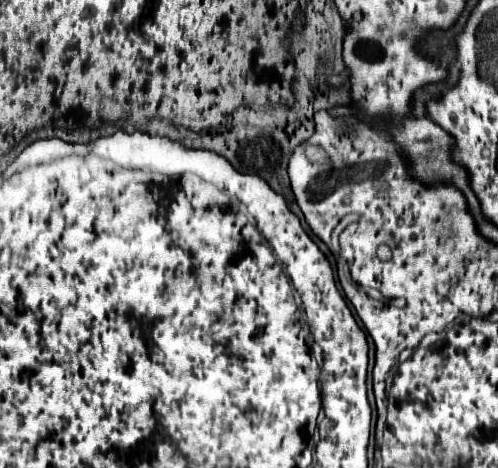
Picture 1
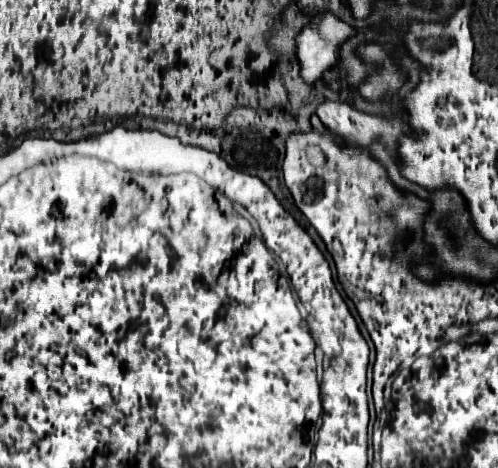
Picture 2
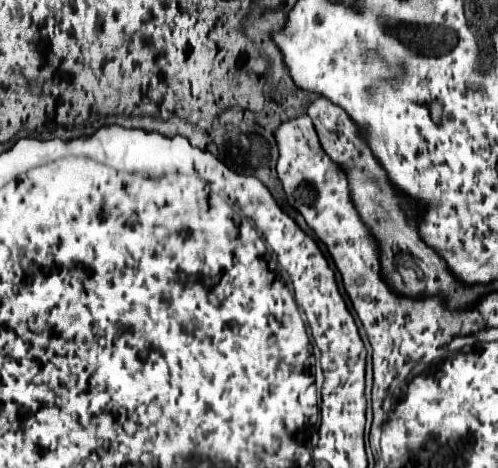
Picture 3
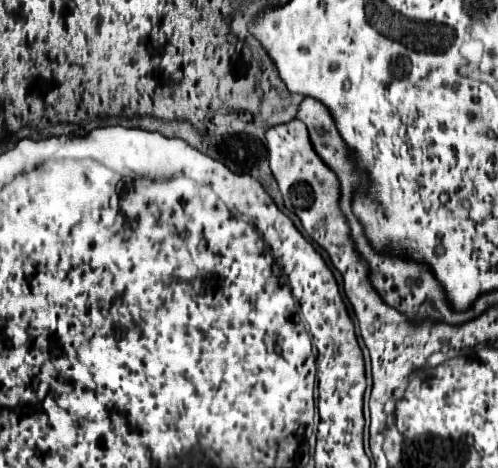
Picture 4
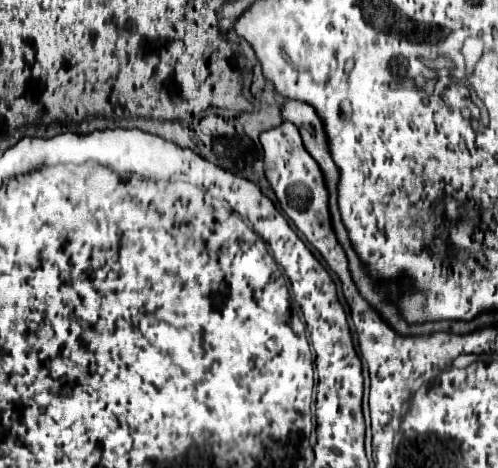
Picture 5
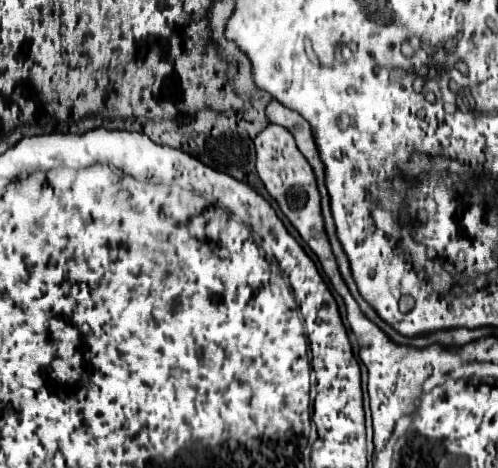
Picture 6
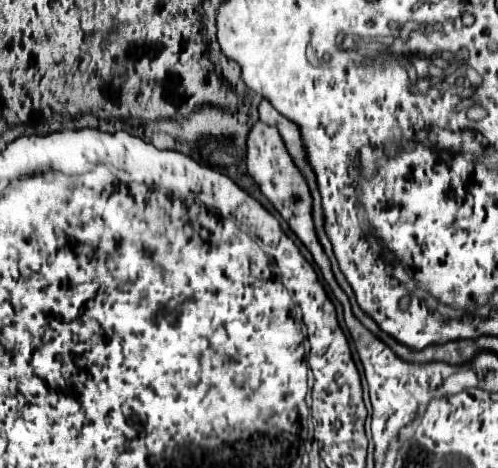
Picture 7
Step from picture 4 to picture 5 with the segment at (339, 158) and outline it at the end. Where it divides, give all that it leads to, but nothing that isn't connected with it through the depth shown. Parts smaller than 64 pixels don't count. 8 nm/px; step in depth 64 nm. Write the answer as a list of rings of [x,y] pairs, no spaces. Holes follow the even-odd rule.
[[[290,100],[282,106],[282,116],[286,122],[292,122],[300,128],[302,140],[306,150],[312,154],[312,158],[320,164],[320,168],[324,170],[326,178],[340,178],[340,172],[336,170],[338,166],[332,164],[332,156],[330,156],[330,146],[328,138],[326,138],[326,130],[324,124],[320,120],[320,116],[316,114],[316,110],[310,104],[302,104],[296,100]]]

